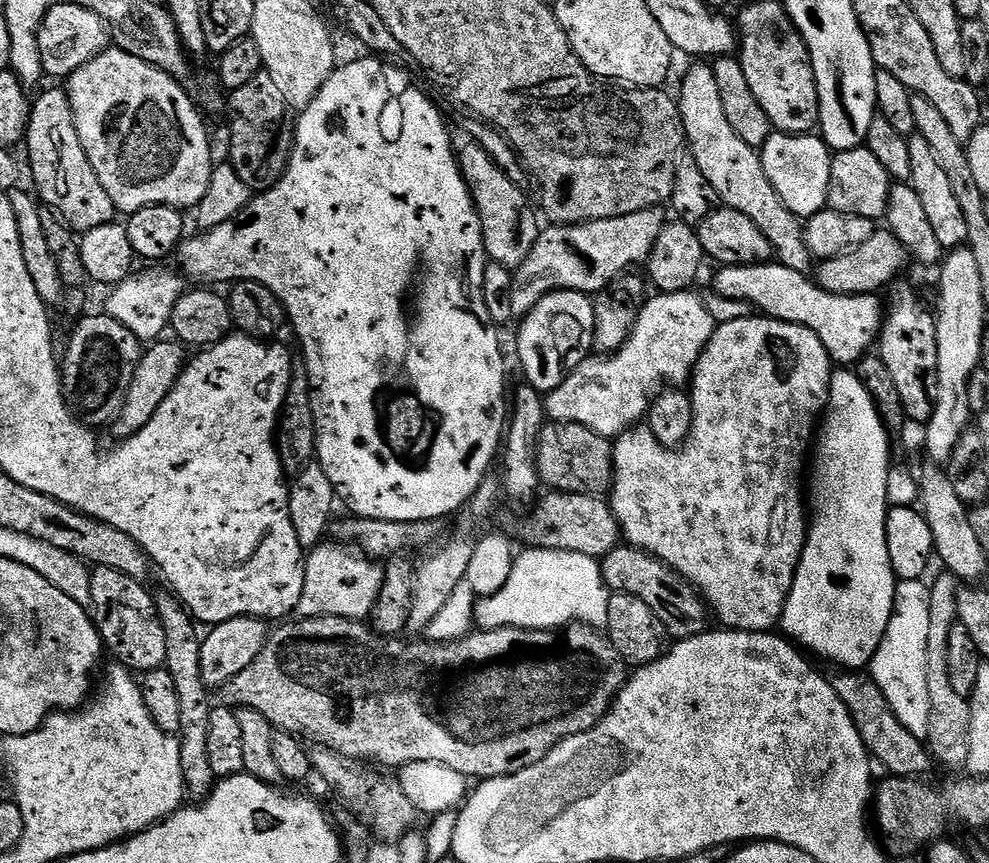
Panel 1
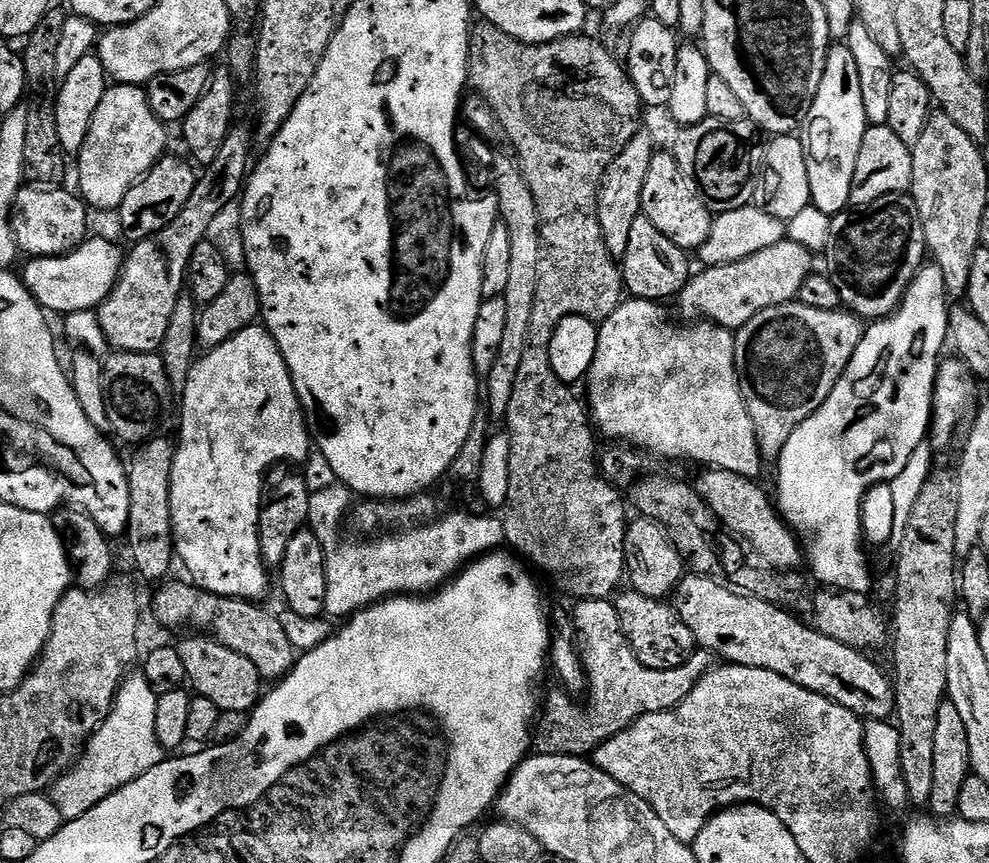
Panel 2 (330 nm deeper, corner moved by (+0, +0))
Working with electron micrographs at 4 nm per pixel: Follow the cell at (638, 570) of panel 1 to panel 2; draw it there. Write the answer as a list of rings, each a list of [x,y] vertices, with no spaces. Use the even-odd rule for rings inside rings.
[[[699,574],[685,575],[681,580],[680,585],[674,593],[674,607],[676,612],[682,618],[682,622],[686,622],[686,626],[690,626],[690,634],[694,634],[697,645],[701,649],[707,650],[715,654],[721,661],[737,664],[738,666],[750,666],[758,670],[770,670],[774,674],[782,674],[782,678],[786,678],[790,682],[794,682],[798,686],[802,686],[806,690],[810,690],[814,694],[822,694],[826,698],[830,698],[834,702],[838,702],[838,706],[846,706],[846,710],[850,710],[861,720],[886,720],[891,721],[896,714],[896,685],[893,677],[888,676],[871,660],[871,655],[865,654],[859,648],[851,648],[842,642],[837,642],[834,638],[826,638],[826,634],[822,634],[818,629],[813,628],[811,623],[799,620],[792,612],[787,612],[787,607],[779,604],[772,604],[769,600],[760,600],[751,594],[745,594],[743,591],[737,590],[735,587],[729,586],[727,583],[719,580],[714,580],[710,576],[701,576]]]

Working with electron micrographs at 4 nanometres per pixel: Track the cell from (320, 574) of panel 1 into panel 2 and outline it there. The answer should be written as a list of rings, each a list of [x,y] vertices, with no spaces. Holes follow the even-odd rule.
[[[339,482],[325,483],[319,492],[311,492],[307,525],[324,547],[324,611],[329,617],[351,618],[390,596],[431,593],[447,584],[461,568],[505,543],[504,521],[499,515],[475,516],[472,512],[452,512],[449,516],[441,515],[431,522],[375,538],[344,540],[340,527],[344,524],[344,511],[348,507],[349,511],[353,504],[354,494]]]

